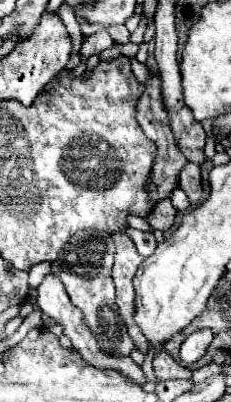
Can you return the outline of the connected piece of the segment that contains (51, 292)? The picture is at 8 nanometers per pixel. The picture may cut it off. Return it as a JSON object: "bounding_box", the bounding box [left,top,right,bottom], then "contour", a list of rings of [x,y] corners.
{"bounding_box":[37,274,145,384],"contour":[[[47,274],[47,276],[43,278],[43,282],[39,284],[39,288],[37,288],[37,304],[39,304],[39,308],[41,308],[49,318],[53,318],[55,322],[59,322],[59,324],[63,326],[63,334],[71,340],[73,348],[83,356],[85,362],[89,362],[89,364],[93,364],[93,366],[97,366],[97,368],[115,368],[115,370],[119,370],[121,374],[125,374],[127,378],[135,380],[137,384],[145,384],[145,374],[143,374],[143,370],[141,370],[129,356],[125,356],[125,358],[123,358],[123,356],[109,356],[109,354],[105,354],[105,352],[99,350],[95,338],[91,336],[91,332],[83,326],[83,320],[81,320],[83,314],[81,314],[75,306],[71,306],[71,300],[69,300],[63,284],[61,284],[53,274]]]}

